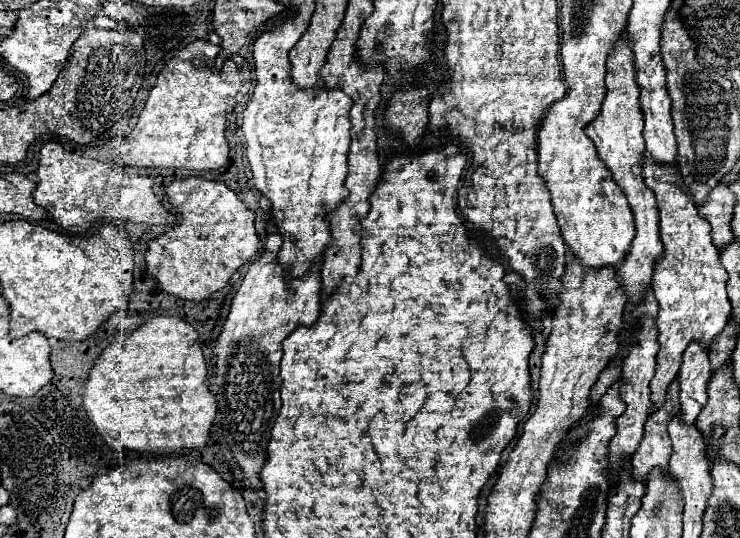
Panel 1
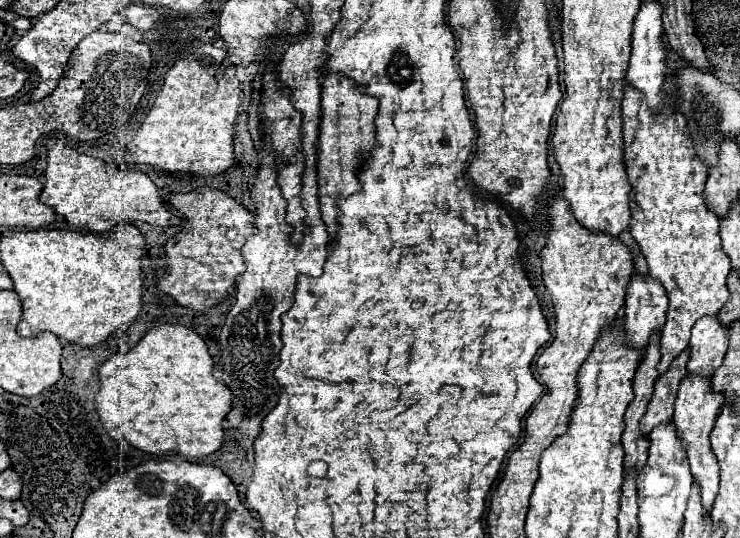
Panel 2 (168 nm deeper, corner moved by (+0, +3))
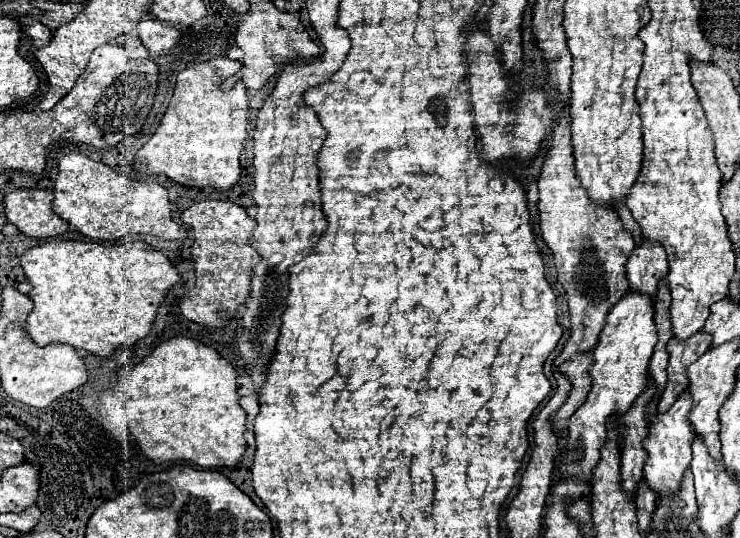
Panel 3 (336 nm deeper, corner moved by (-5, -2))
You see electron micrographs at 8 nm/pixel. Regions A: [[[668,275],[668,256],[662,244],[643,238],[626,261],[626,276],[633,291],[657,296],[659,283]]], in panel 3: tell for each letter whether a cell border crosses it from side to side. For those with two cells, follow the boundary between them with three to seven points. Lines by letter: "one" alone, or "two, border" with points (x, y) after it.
A: one

